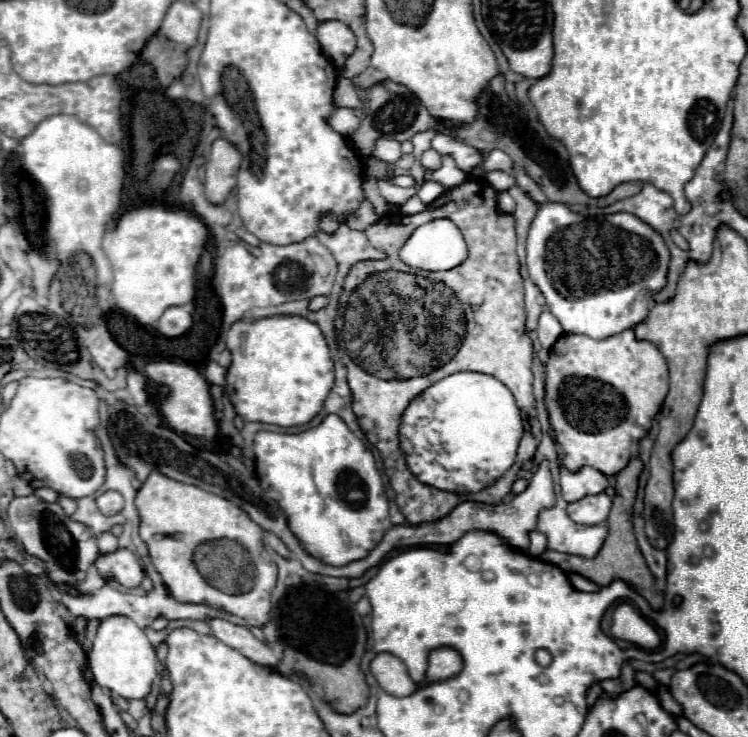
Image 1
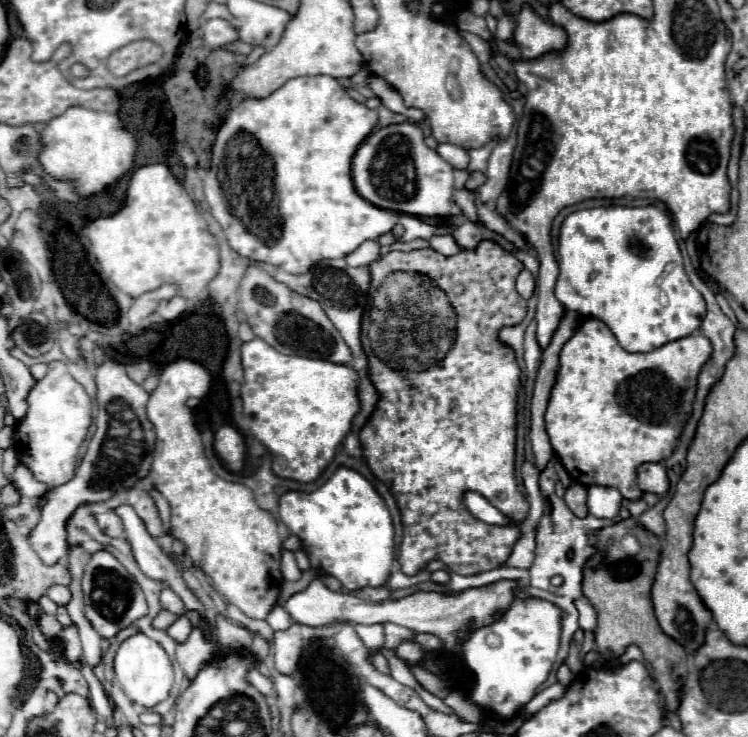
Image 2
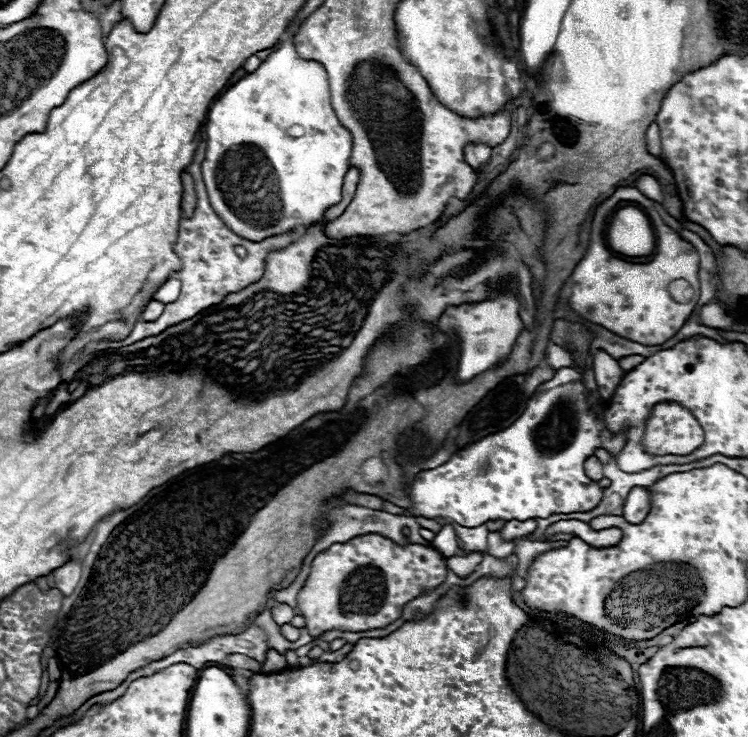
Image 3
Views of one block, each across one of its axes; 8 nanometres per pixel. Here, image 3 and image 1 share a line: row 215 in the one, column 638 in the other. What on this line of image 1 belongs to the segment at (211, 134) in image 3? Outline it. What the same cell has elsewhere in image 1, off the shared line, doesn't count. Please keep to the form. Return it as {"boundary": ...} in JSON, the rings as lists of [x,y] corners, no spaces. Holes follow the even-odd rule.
{"boundary":[[[542,202],[528,232],[528,274],[546,296],[564,332],[608,338],[646,320],[654,292],[666,286],[670,250],[650,224],[628,212],[582,216],[564,204]]]}

